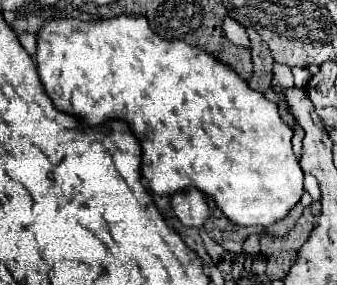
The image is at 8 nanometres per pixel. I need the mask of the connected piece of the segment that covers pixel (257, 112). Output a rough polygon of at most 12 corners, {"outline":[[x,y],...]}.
{"outline":[[46,18],[60,112],[132,122],[158,196],[240,226],[302,196],[294,130],[146,18]]}

